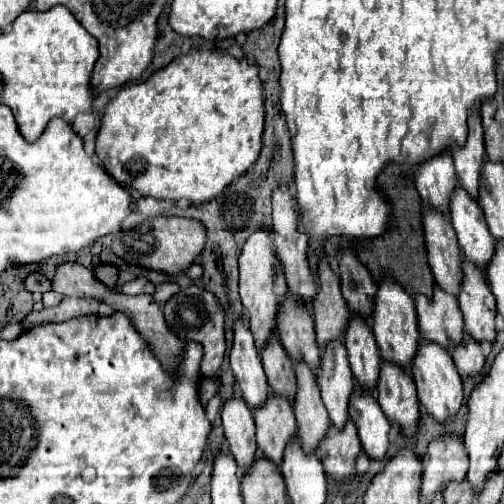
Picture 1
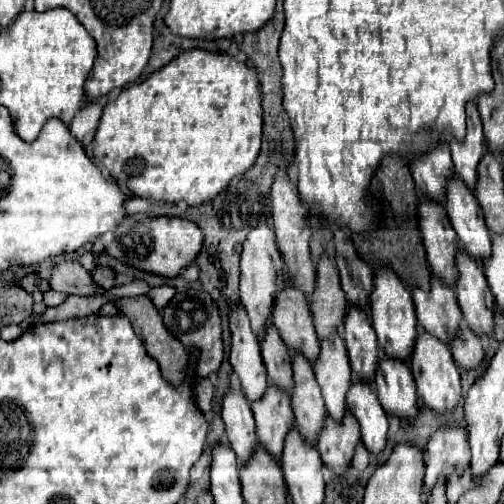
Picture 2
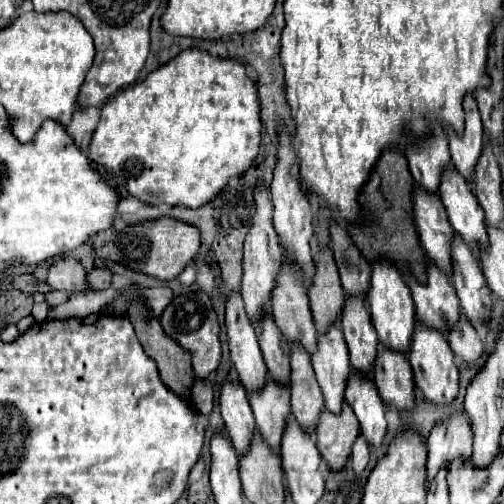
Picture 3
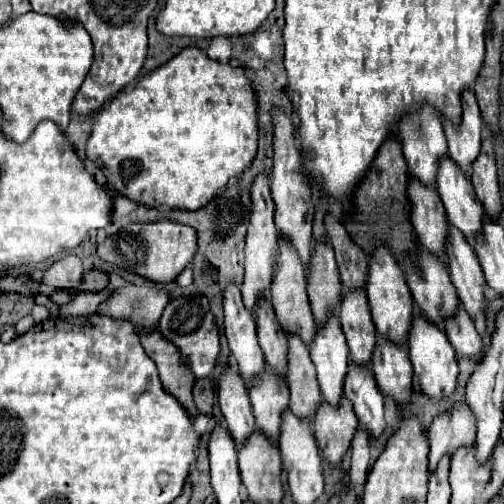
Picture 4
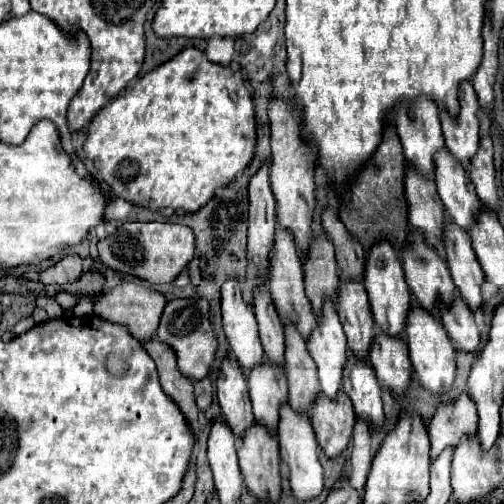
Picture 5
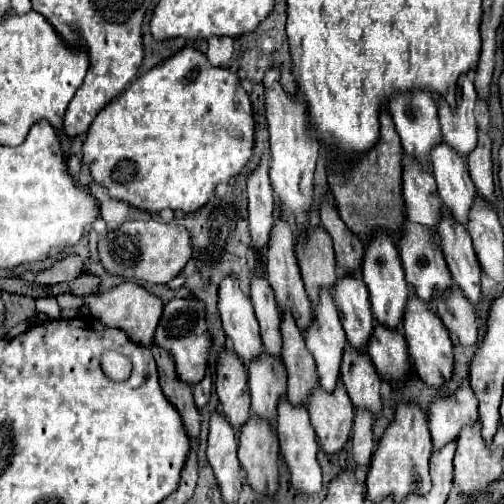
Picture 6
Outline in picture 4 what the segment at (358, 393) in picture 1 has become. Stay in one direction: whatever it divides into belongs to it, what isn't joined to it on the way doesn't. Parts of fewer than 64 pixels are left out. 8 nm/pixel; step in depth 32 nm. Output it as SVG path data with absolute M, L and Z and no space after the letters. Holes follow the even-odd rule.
M350 364L344 382L344 396L352 402L360 426L368 438L378 440L386 428L384 422L384 398L370 368L356 368Z

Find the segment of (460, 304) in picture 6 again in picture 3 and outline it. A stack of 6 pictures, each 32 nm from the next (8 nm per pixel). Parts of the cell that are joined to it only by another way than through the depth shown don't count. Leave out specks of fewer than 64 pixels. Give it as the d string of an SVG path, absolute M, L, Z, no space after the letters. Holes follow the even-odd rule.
M466 316L460 318L460 328L456 328L456 332L452 332L452 340L450 348L456 356L456 362L466 362L466 364L474 364L476 360L482 358L484 354L484 346L476 334L476 330L466 322Z

